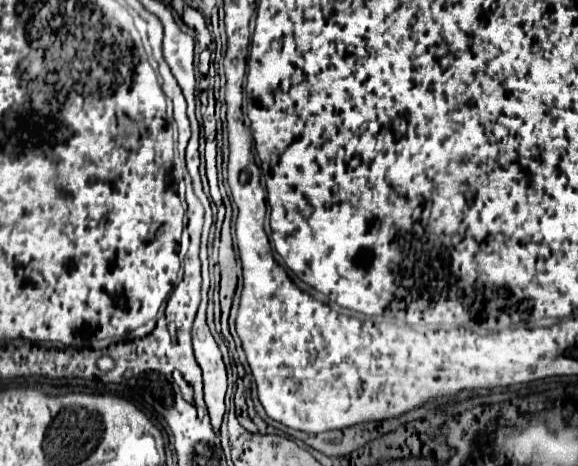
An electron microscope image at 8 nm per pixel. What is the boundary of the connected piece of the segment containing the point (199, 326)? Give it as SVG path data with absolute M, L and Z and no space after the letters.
M202 256L202 302L192 328L192 346L198 366L202 368L204 382L204 402L208 406L210 424L216 434L220 434L220 424L224 416L224 394L226 394L226 366L222 362L220 348L216 346L208 326L206 326L206 302L208 302L208 258Z

